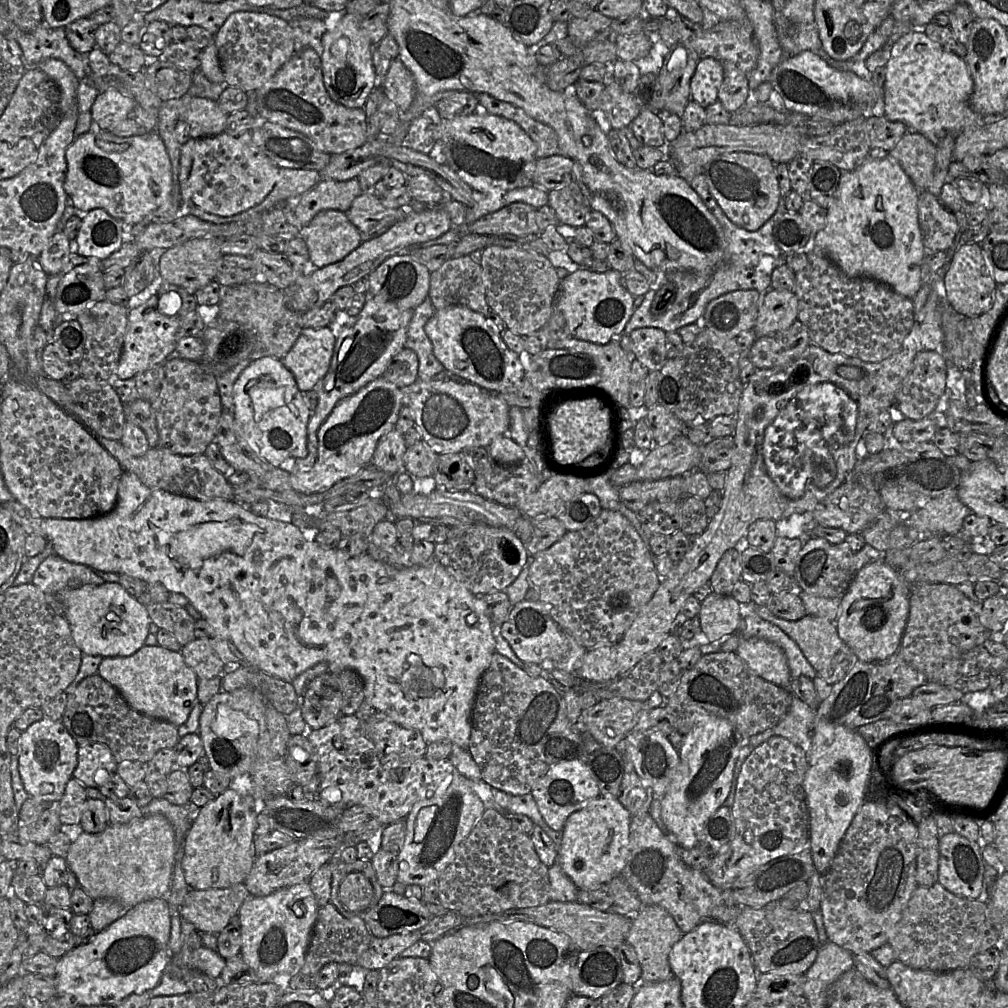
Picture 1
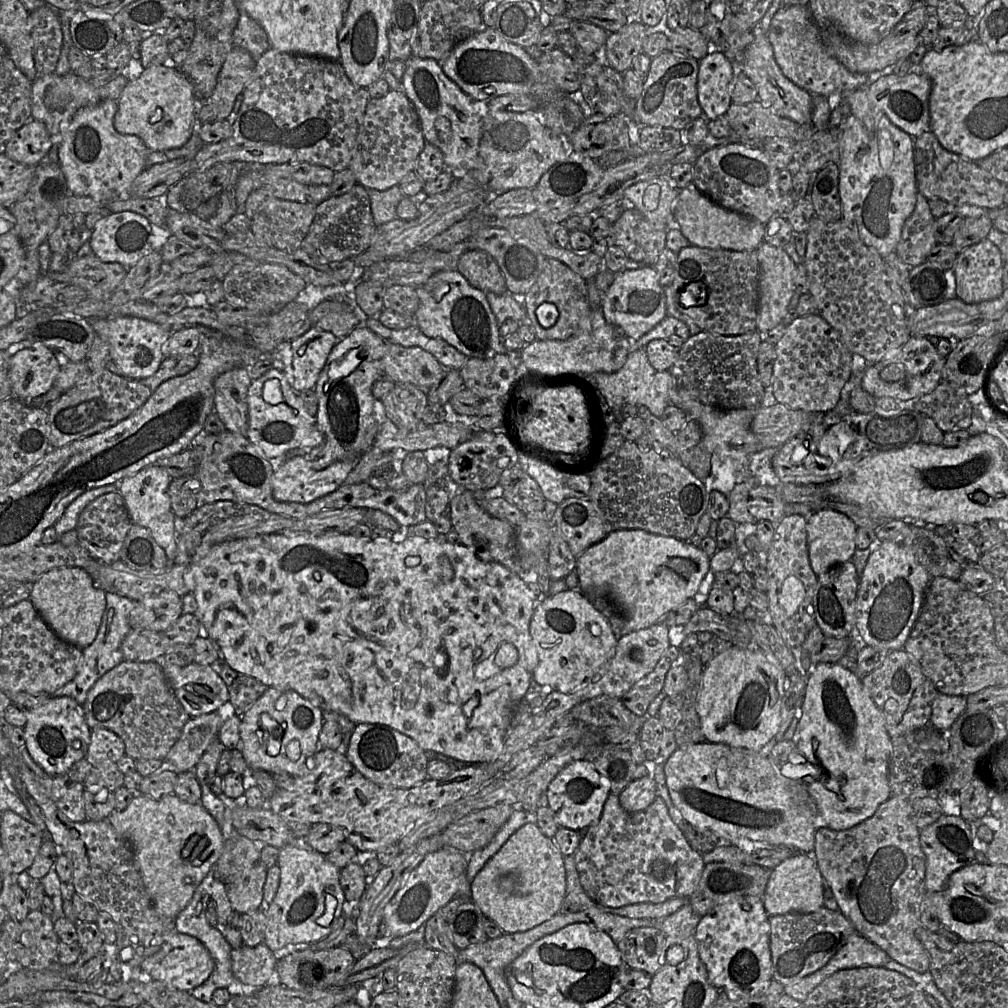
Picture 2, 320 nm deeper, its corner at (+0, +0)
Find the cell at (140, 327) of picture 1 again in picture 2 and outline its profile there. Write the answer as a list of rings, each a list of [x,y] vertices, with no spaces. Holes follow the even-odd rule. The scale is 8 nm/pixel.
[[[119,316],[95,319],[92,326],[96,334],[106,340],[110,349],[110,358],[127,378],[151,377],[165,358],[165,345],[171,333],[155,322],[135,316]]]

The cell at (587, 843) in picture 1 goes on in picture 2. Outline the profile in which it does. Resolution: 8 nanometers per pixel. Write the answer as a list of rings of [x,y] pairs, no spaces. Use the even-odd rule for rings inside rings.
[[[643,776],[633,780],[621,793],[619,802],[628,813],[636,813],[648,808],[657,798],[657,785],[654,777]]]

